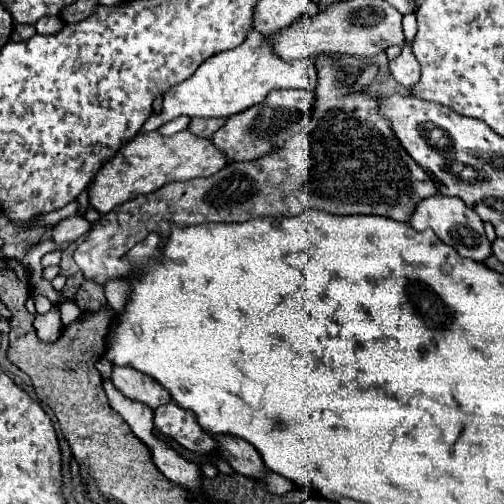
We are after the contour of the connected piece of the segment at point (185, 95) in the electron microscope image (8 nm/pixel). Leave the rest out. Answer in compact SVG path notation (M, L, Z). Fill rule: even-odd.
M254 28L247 32L245 42L239 48L225 50L207 58L195 74L191 74L181 84L175 84L171 90L163 94L161 112L153 112L143 124L143 132L159 130L159 126L167 124L177 116L189 118L229 118L239 114L255 104L261 104L271 88L307 88L315 90L317 70L311 60L295 60L283 62L271 52L271 46L265 36L259 36Z

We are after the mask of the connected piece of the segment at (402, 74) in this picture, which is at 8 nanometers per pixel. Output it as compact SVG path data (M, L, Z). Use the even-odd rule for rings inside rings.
M405 44L401 56L397 60L389 62L389 72L393 74L393 78L407 88L413 88L421 78L421 68L411 52L411 44Z

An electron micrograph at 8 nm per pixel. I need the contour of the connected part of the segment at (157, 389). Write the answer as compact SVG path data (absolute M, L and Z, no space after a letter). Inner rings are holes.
M115 366L111 380L117 386L117 390L123 392L127 398L139 400L151 408L171 402L171 394L159 382L151 380L151 376L143 376L141 372L135 372L135 368Z

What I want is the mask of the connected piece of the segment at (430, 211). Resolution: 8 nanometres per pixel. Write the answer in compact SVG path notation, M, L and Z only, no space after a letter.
M437 194L437 196L429 196L427 200L421 200L415 206L415 212L411 214L409 224L415 230L431 228L437 234L439 240L443 240L445 244L449 244L451 248L455 248L465 258L483 262L491 254L491 244L489 244L489 240L485 236L481 218L471 208L467 208L463 204L463 200L459 200L455 196L441 196L441 194Z

